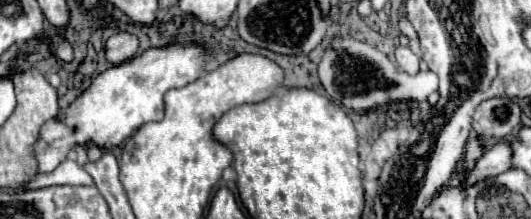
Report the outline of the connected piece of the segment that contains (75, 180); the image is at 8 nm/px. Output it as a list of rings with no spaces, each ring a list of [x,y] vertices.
[[[64,159],[52,173],[42,173],[28,183],[28,189],[48,187],[48,185],[94,185],[92,177],[74,161]]]

